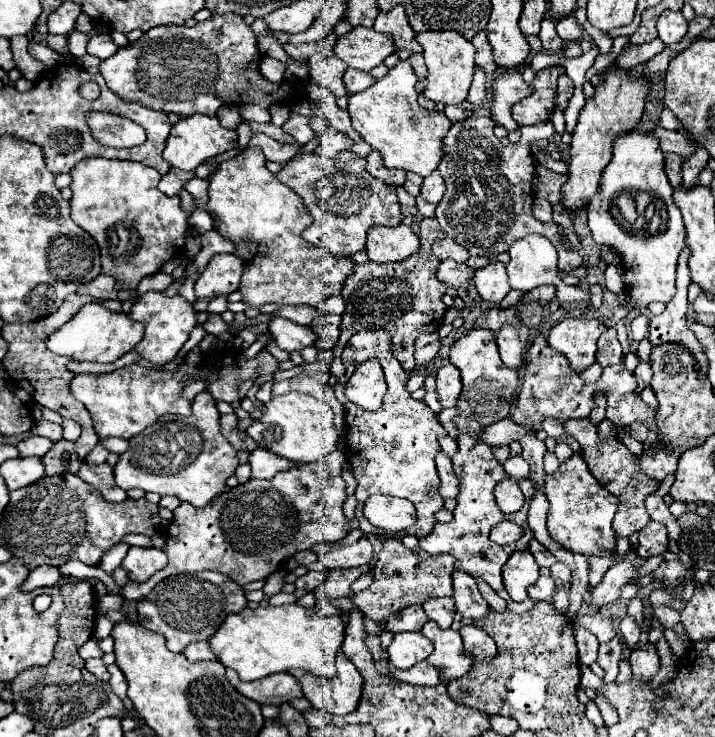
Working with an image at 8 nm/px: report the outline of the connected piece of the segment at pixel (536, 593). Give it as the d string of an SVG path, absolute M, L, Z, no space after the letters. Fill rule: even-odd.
M540 576L538 582L528 588L528 596L530 596L534 602L550 600L552 594L554 594L554 590L556 590L556 582L552 580L552 576Z

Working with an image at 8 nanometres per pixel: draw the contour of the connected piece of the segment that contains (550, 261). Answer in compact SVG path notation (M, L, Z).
M530 234L510 246L510 262L506 264L510 286L530 292L542 284L558 284L556 262L558 252L550 240L540 234Z

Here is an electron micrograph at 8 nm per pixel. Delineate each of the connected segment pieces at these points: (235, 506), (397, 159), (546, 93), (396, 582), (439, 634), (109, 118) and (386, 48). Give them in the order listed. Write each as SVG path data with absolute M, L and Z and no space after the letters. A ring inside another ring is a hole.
M296 464L294 468L280 472L270 480L248 480L246 484L238 484L236 488L228 488L204 508L194 508L192 504L182 502L174 510L174 518L168 528L168 538L164 546L164 552L168 554L168 566L156 572L144 584L128 582L122 588L122 596L128 600L140 600L148 592L152 592L152 588L160 580L182 572L216 570L226 574L238 586L244 586L254 580L266 580L272 572L278 570L278 564L282 564L296 552L310 550L322 542L338 542L350 532L348 520L342 514L342 504L346 500L344 488L344 480L340 476L330 476L322 464Z
M408 60L398 62L388 74L376 80L370 88L352 94L348 98L348 112L352 118L354 130L382 154L384 166L410 170L422 176L432 174L442 160L442 140L450 130L450 120L444 112L422 108L416 94L418 76L414 74Z
M550 66L546 70L536 72L536 76L530 84L532 94L512 106L512 118L520 126L530 126L530 124L550 120L550 116L555 110L556 80L562 74L564 74L562 66Z
M388 538L382 544L382 550L378 552L378 562L372 568L372 584L352 594L350 600L364 612L366 618L386 624L390 618L398 618L398 614L404 610L404 606L422 604L428 598L440 598L440 596L452 596L452 572L454 572L456 558L448 554L428 554L420 548L408 550L400 540Z
M428 622L428 624L424 624L422 634L430 642L434 642L434 652L426 658L426 662L442 668L440 680L444 684L468 674L468 670L472 668L472 658L468 658L468 654L464 652L462 638L456 630L452 630L452 628L442 630L434 622Z
M91 112L88 115L88 126L92 130L92 136L100 144L112 148L130 148L146 140L146 133L141 126L130 119L114 114Z
M356 26L346 36L340 36L334 48L336 56L350 68L364 72L370 72L374 66L382 64L394 50L390 34L380 34L374 28L364 26Z

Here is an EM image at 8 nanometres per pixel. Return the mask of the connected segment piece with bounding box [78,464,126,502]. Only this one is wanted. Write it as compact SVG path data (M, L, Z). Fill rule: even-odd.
M82 464L78 476L92 484L108 502L122 502L126 500L126 492L116 486L114 482L114 468L110 464Z

